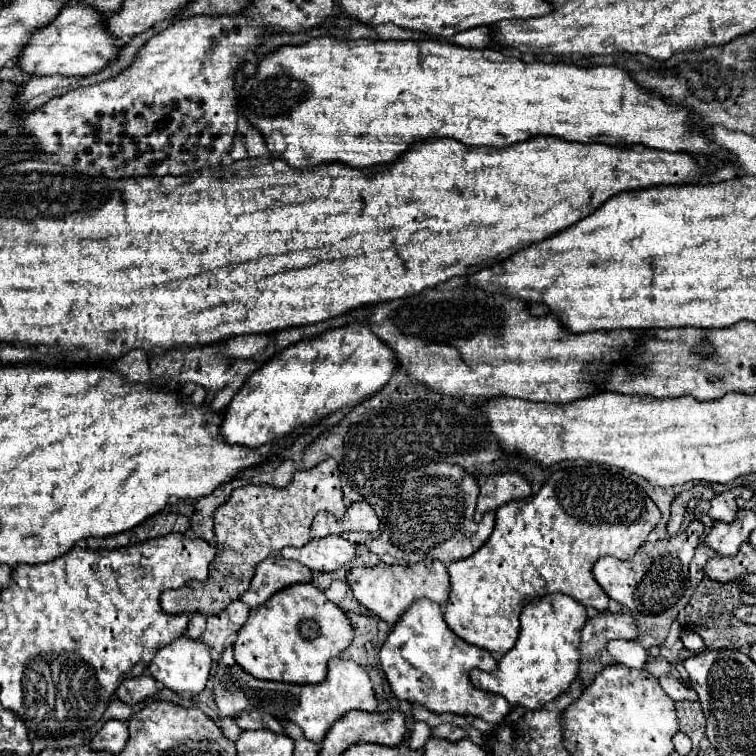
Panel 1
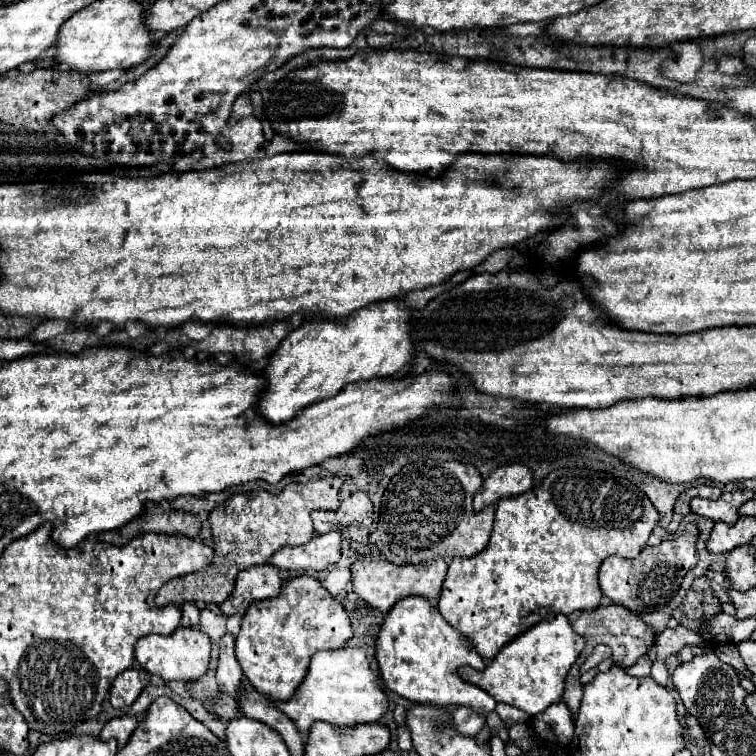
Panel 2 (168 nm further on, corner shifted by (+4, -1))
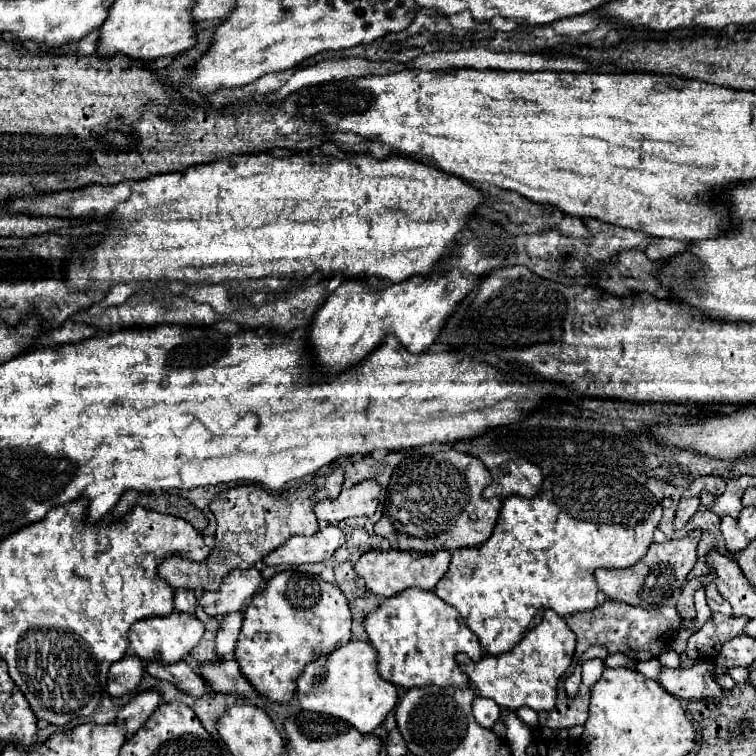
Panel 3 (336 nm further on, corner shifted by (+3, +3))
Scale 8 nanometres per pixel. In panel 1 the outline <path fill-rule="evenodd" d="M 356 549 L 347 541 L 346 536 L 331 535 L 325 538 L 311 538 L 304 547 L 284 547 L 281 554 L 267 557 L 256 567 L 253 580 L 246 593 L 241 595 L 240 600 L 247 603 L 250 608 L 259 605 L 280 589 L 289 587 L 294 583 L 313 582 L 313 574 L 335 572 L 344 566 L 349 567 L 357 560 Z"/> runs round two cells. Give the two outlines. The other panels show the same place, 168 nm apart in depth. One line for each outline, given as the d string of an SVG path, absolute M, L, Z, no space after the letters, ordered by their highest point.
M331 535L325 538L311 538L304 547L284 547L281 555L285 559L303 563L315 574L324 574L353 565L353 559L358 559L355 550L346 536Z
M281 554L267 557L256 567L253 580L240 600L250 608L259 605L280 589L294 583L313 582L312 569L299 561L285 559Z

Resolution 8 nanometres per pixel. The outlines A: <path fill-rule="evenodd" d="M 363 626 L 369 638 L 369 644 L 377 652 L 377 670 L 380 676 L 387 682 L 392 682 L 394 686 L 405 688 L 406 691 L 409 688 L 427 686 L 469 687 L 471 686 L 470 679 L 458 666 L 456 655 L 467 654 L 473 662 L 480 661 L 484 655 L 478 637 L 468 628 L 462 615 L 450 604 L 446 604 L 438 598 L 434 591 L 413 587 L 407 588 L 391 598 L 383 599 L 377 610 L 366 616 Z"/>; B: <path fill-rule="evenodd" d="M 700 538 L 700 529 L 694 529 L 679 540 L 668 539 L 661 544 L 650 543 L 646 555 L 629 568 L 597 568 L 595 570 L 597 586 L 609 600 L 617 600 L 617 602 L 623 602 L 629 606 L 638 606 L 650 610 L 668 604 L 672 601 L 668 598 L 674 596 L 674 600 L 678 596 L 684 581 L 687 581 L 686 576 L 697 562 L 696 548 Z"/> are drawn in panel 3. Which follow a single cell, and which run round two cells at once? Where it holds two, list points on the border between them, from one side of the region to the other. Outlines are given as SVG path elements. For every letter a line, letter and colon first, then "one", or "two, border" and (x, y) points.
A: one
B: one

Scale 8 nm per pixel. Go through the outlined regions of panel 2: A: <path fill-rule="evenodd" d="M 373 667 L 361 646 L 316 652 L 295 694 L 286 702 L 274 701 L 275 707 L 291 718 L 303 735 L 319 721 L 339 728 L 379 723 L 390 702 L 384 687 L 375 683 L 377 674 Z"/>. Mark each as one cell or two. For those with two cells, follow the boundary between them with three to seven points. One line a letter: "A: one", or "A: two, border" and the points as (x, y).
A: one

